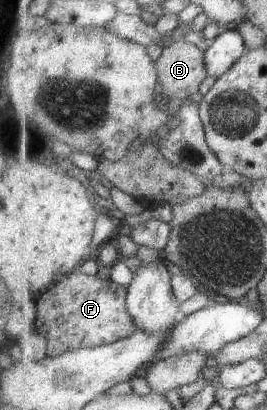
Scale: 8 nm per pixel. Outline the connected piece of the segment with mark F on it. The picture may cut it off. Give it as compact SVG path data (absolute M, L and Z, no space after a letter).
M74 272L36 296L35 329L47 337L47 355L56 357L68 350L93 348L131 337L138 329L127 306L129 287Z

